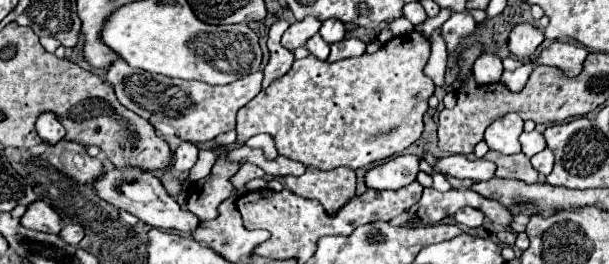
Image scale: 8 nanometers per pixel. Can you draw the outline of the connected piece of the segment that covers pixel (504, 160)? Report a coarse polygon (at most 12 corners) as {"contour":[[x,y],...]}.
{"contour":[[488,151],[496,177],[536,183],[536,169],[524,153]]}

